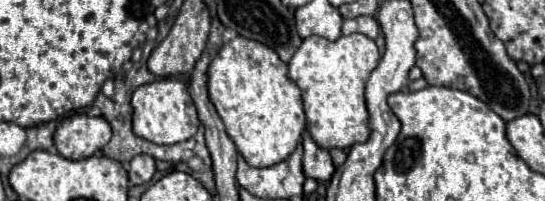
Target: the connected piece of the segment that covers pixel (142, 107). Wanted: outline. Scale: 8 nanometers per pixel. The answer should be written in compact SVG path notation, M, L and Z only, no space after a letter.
M157 79L153 83L137 87L133 91L131 105L133 105L133 133L151 143L173 145L187 141L197 133L199 127L197 109L193 105L187 85L177 79Z

